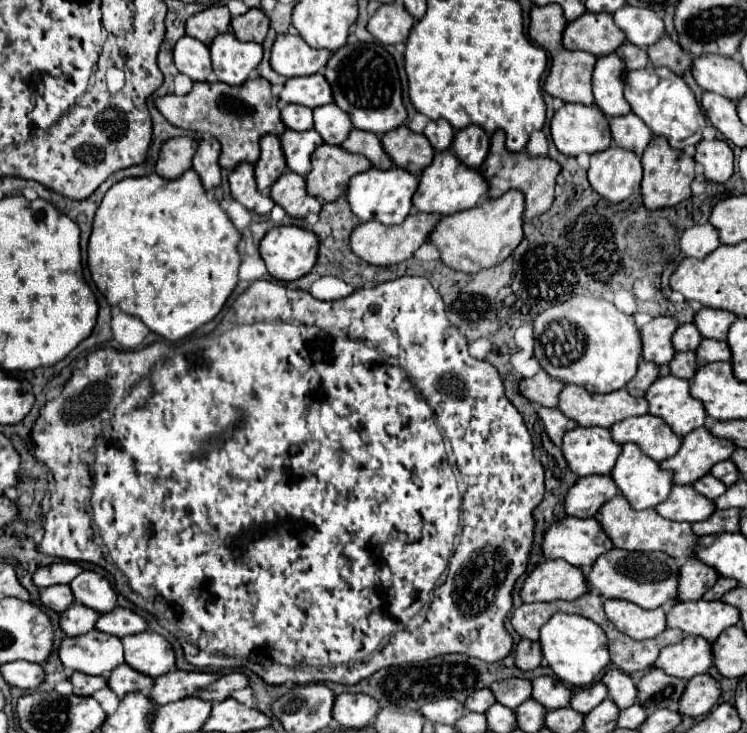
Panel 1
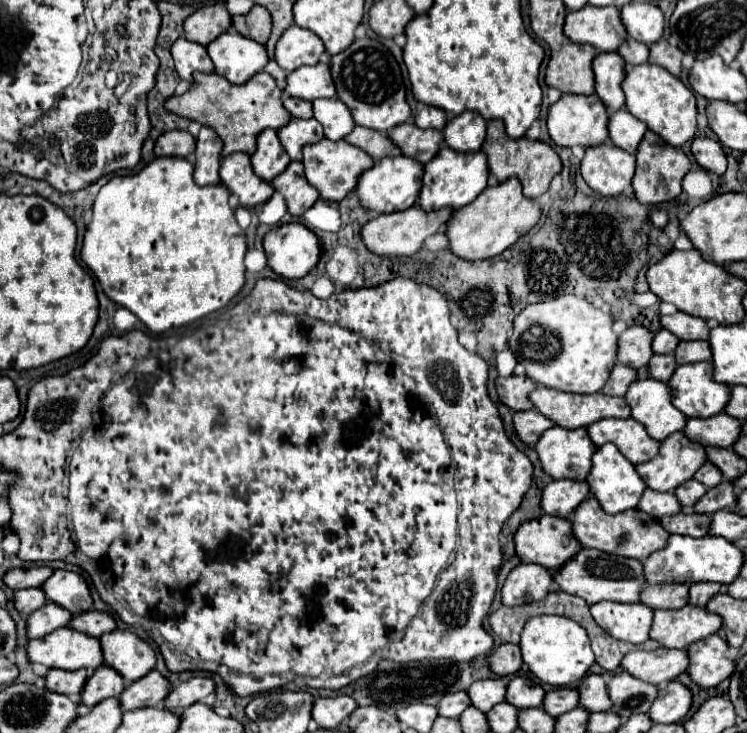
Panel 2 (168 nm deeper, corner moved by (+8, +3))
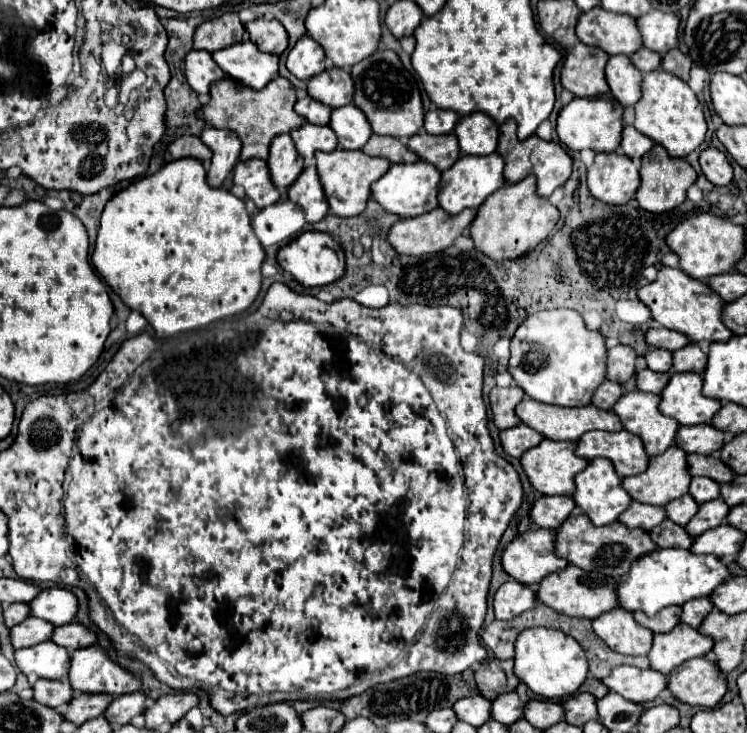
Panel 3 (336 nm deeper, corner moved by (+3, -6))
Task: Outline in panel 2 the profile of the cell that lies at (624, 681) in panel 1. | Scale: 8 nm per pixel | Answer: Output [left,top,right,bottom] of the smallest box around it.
[577,674,611,712]

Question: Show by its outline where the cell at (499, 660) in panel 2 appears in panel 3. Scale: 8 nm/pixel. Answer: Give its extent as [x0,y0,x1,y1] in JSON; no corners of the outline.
[474,659,520,701]

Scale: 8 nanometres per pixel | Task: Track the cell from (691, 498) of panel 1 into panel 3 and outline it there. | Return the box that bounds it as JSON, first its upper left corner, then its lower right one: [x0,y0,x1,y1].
[618,503,666,531]

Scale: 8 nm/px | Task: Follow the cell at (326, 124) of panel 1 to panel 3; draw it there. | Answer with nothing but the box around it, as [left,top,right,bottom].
[330,103,372,149]

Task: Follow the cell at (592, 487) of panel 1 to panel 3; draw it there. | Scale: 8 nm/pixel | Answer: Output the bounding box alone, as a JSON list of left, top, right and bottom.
[530,495,574,529]

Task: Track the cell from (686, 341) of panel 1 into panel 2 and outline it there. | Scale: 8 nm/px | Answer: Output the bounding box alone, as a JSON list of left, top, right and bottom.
[653,330,679,354]

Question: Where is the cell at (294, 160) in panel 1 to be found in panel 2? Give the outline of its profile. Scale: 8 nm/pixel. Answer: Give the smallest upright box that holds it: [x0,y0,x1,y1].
[277,118,323,160]

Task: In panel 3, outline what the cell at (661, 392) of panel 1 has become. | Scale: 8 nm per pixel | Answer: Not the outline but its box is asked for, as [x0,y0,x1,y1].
[612,391,678,457]

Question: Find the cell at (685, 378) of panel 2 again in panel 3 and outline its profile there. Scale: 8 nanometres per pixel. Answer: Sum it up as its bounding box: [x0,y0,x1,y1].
[658,373,720,425]

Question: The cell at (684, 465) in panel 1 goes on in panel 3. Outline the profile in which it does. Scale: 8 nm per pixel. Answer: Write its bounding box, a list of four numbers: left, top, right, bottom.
[622,445,690,507]

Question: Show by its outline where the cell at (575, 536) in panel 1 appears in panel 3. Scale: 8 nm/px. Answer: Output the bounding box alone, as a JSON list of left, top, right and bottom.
[502,529,568,587]

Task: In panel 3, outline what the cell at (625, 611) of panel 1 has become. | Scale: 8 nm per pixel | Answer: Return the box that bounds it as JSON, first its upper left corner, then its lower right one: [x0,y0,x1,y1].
[592,609,652,655]

